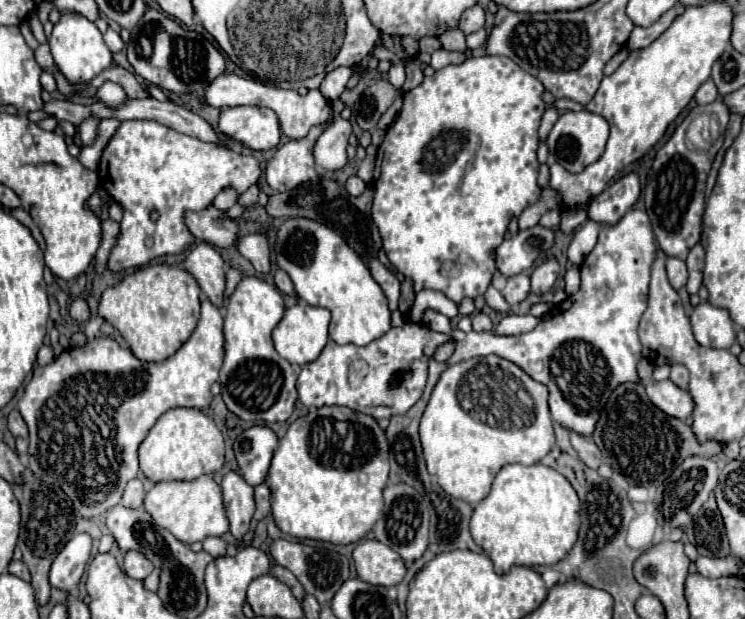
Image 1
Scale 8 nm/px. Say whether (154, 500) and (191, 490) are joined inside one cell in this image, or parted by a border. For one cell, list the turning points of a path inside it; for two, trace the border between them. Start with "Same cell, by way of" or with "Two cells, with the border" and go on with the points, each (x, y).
Same cell, by way of (173, 487)

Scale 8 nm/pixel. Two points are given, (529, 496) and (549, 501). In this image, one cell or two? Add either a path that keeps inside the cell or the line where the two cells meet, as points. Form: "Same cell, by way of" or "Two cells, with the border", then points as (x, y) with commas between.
Same cell, by way of (539, 497)

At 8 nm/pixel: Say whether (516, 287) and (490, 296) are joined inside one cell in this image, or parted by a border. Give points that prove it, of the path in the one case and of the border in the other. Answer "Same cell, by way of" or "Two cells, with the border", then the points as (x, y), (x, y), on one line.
Two cells, with the border (500, 289), (503, 299), (505, 299), (505, 301), (514, 310)

